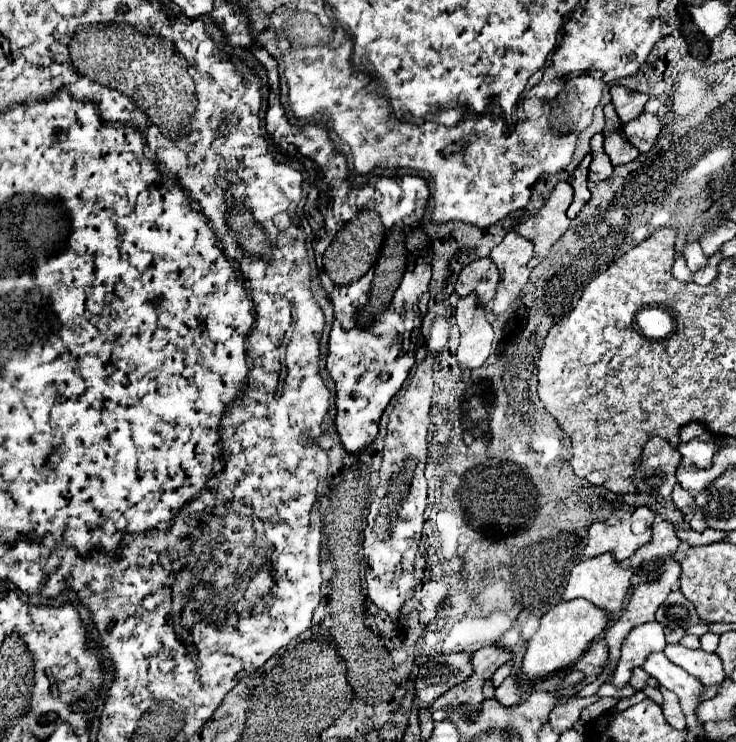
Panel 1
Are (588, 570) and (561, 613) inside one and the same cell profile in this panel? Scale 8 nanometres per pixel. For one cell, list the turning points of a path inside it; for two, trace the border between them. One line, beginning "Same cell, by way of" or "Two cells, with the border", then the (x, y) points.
Two cells, with the border (561, 601), (572, 601), (576, 598), (584, 598), (585, 601), (592, 602), (592, 604), (598, 606), (598, 608), (607, 610), (609, 613), (613, 613)

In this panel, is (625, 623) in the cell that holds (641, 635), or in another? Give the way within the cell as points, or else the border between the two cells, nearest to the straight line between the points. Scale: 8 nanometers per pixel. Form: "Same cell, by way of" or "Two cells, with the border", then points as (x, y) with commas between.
Two cells, with the border (610, 680), (620, 661), (622, 644), (626, 636), (636, 626), (655, 621)

